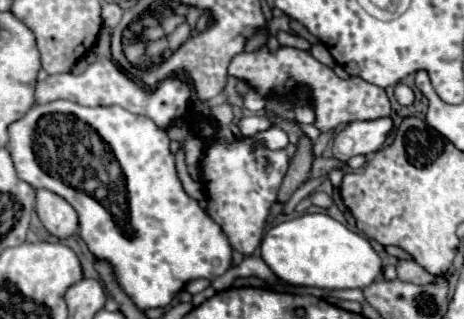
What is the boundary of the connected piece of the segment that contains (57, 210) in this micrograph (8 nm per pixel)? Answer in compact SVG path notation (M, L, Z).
M36 190L36 212L44 228L58 238L68 238L78 230L76 210L62 196L50 190Z

